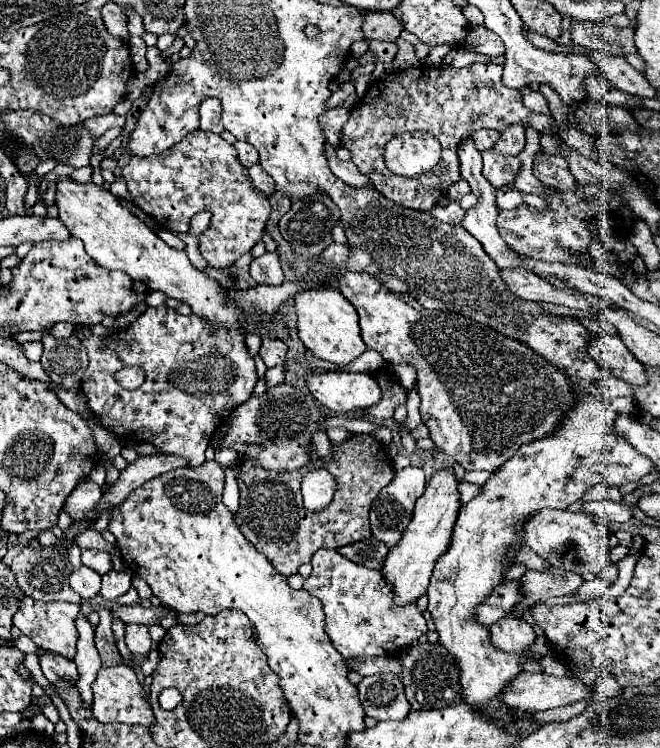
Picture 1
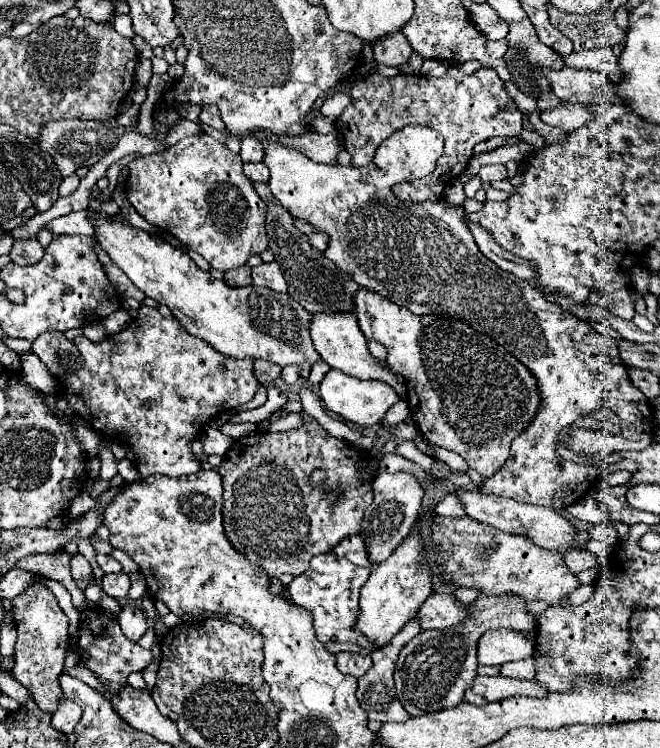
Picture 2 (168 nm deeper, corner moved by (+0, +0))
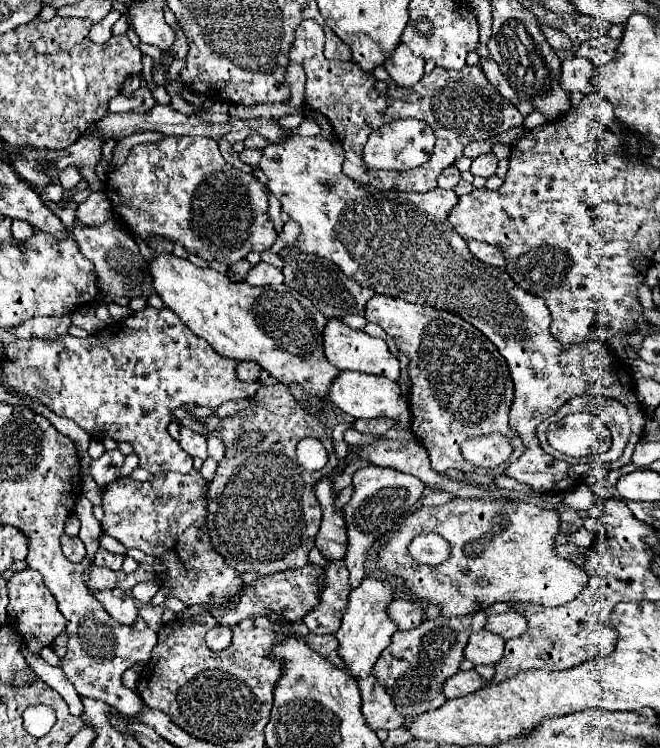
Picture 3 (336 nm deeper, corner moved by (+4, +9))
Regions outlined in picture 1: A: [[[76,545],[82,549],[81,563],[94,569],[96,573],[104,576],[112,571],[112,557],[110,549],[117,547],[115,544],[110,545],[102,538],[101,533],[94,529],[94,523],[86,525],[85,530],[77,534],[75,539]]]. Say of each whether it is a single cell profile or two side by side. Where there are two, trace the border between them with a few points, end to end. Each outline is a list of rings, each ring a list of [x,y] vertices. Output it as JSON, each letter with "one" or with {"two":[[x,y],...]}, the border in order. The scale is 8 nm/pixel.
{"A":{"two":[[82,550],[84,548],[96,548],[109,553]]}}

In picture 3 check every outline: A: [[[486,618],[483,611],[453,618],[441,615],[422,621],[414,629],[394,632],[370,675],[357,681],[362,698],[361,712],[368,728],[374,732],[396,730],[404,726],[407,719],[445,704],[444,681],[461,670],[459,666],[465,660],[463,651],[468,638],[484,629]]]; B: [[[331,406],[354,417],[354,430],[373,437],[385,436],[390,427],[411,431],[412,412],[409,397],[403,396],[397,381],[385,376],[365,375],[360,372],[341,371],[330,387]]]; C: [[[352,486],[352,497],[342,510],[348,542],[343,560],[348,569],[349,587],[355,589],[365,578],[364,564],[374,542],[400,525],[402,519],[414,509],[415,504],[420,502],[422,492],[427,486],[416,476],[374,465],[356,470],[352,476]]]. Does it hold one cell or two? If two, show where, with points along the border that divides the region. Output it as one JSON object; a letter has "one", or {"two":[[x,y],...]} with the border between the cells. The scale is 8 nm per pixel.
{"A":{"two":[[370,673],[388,694],[395,709],[407,718]]},"B":{"two":[[356,419],[386,417],[393,421],[393,426]]},"C":"one"}

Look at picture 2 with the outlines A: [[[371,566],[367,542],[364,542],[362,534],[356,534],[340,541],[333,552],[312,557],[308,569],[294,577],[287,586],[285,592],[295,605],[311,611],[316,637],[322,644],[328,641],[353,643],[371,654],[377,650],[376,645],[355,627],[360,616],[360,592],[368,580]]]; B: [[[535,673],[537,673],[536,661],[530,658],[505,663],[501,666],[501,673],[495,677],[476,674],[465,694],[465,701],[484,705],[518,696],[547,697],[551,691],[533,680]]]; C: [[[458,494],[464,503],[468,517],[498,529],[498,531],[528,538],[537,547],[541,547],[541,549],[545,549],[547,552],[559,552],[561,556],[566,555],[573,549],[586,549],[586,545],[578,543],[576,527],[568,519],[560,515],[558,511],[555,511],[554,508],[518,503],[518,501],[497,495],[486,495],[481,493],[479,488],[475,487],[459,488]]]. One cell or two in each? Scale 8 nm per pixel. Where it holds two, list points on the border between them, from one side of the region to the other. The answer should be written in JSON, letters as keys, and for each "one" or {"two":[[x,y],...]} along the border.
{"A":{"two":[[332,552],[347,558],[357,565],[370,568]]},"B":{"two":[[499,675],[516,678],[532,680]]},"C":"one"}

